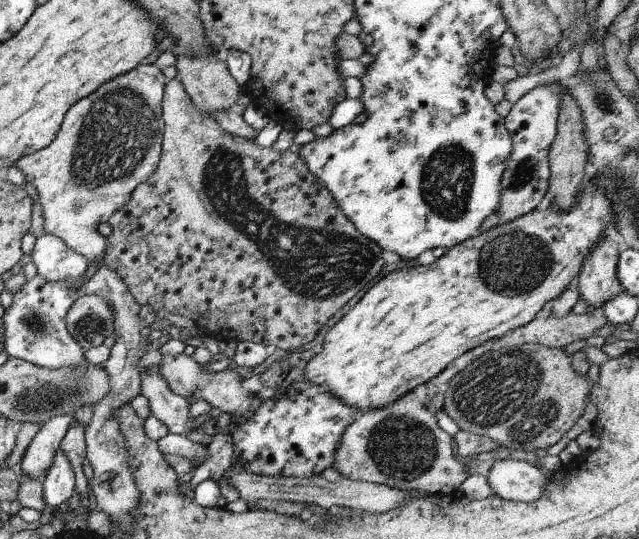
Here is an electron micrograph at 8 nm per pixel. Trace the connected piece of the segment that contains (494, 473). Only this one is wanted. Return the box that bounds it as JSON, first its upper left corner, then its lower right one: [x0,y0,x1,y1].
[486,459,549,503]

